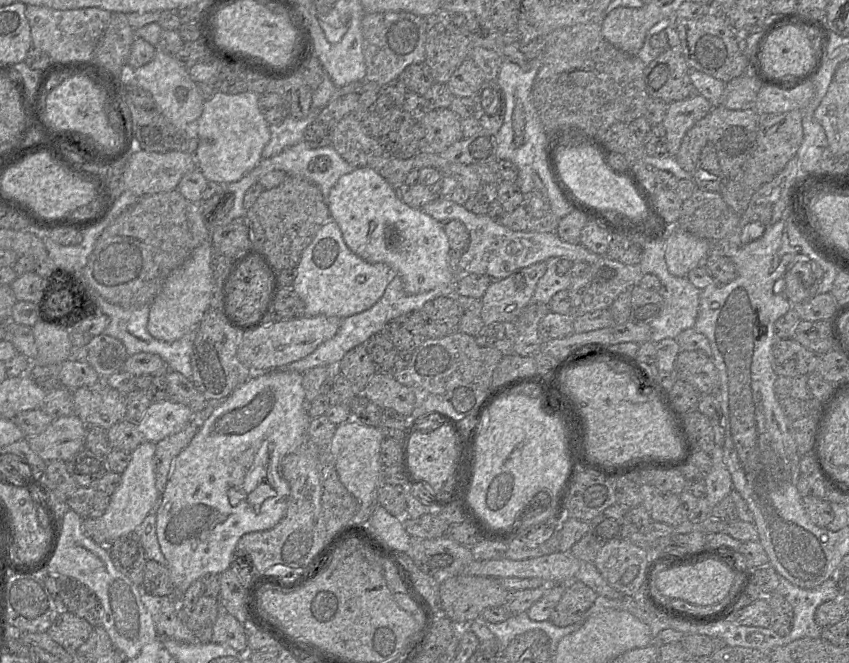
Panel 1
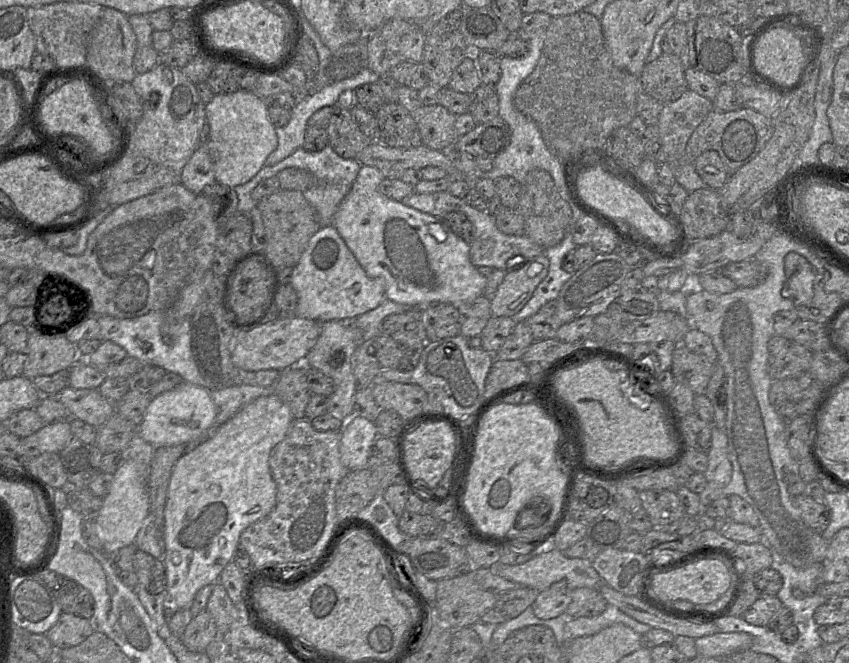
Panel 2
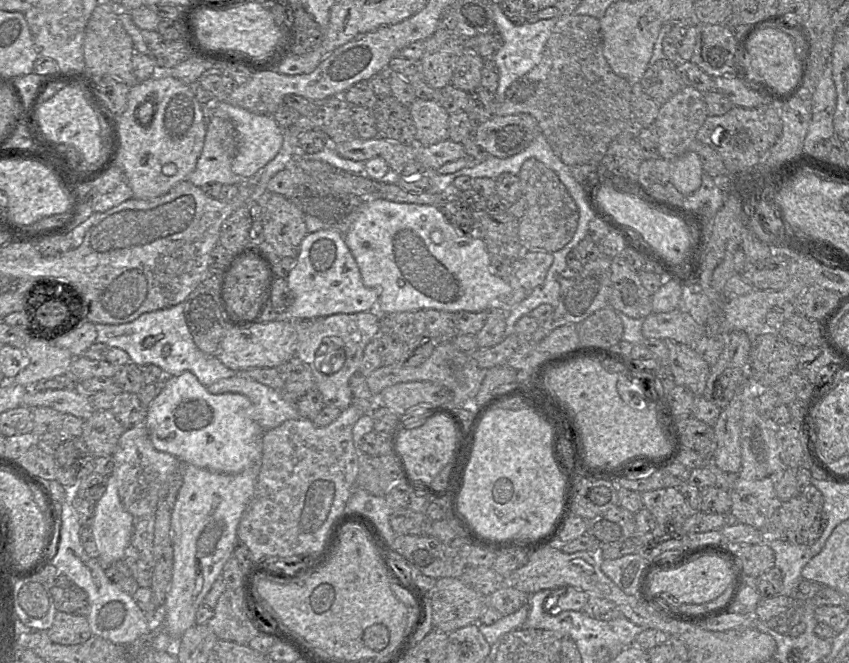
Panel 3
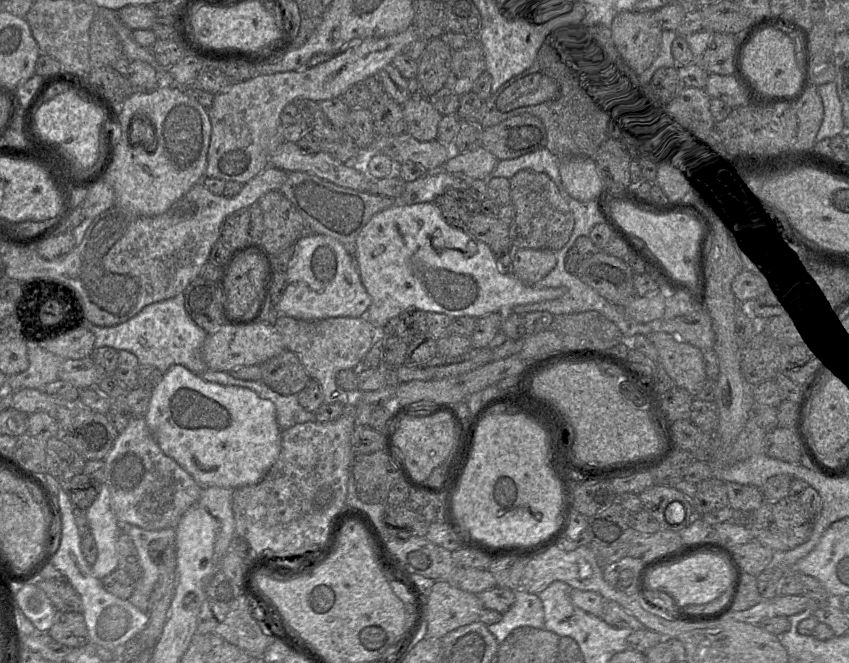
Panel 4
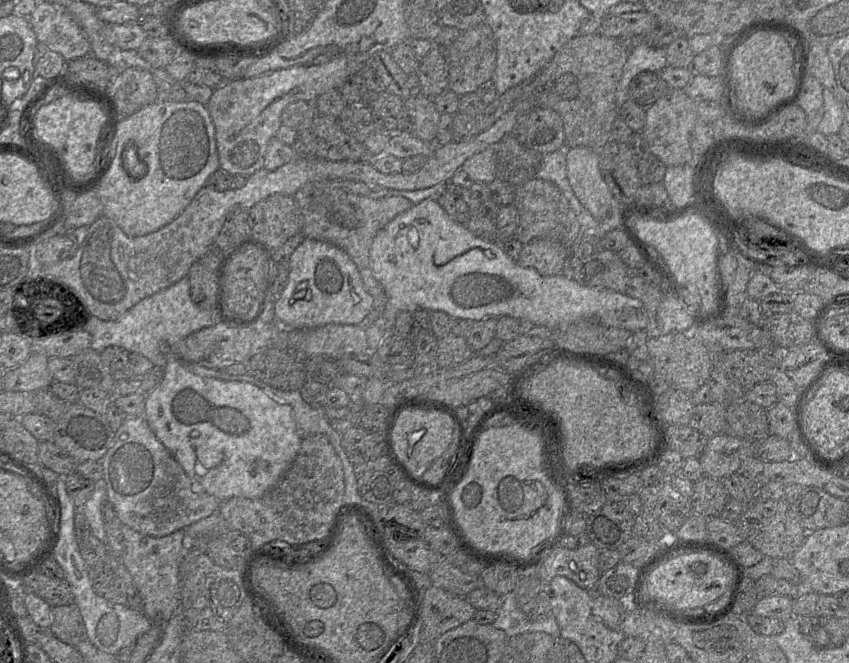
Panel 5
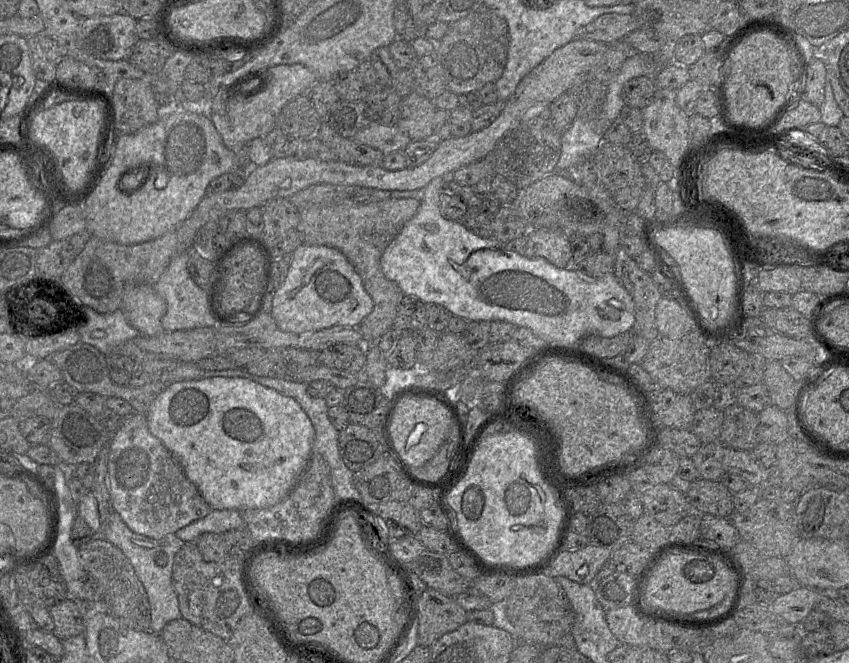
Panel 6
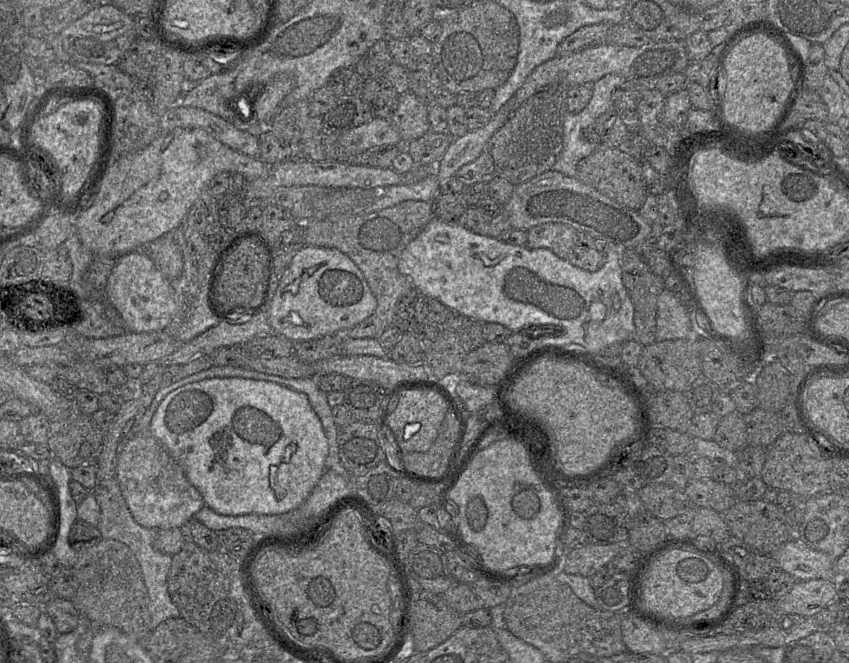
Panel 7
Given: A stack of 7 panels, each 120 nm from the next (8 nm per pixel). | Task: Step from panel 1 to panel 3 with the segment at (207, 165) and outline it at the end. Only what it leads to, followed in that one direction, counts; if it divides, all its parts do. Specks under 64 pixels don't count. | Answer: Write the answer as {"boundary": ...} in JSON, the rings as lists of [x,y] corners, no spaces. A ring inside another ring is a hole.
{"boundary":[[[226,100],[214,103],[214,116],[228,118],[236,131],[236,154],[232,163],[232,171],[244,178],[256,178],[280,151],[284,130],[279,127],[272,115],[258,115]]]}

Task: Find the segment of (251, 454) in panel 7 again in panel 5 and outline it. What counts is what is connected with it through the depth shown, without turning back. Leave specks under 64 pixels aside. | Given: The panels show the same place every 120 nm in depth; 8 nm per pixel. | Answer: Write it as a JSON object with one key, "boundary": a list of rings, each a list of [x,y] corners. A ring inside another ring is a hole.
{"boundary":[[[168,361],[163,373],[161,382],[145,397],[143,416],[157,439],[198,488],[219,501],[232,497],[257,499],[279,482],[302,441],[290,406],[276,403],[251,383],[193,374],[182,361]]]}

